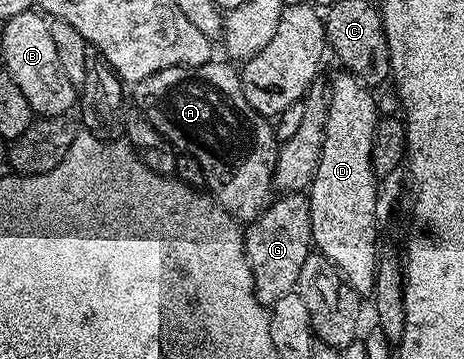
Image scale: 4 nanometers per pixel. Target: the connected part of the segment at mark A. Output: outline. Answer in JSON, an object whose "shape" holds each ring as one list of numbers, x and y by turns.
{"shape":[[211,60,205,62,203,66,173,66,172,68,164,68,160,72,156,72,152,76,148,76,144,80,133,83,132,90,134,90,134,98,132,94,132,102,134,102,139,111,145,114,146,121,150,125,156,128,156,132,160,132,162,137,174,147,175,151,178,152,189,152,194,155,196,160,200,164,200,168,203,169,203,174,206,177,205,189,215,198,216,201,222,207,224,207,227,212,229,212,234,218,237,218,239,223,249,224,254,221,254,219,259,218,270,205,272,201,272,195,275,193,276,187,274,184,274,169,276,168,276,162,278,160,278,147,280,145,280,138,274,135,274,130,272,127,271,119,266,118,262,114,257,114,252,108,252,104,248,104,248,96,244,96,244,88,242,87,242,76,241,73,229,61,221,60,222,62,217,62,217,60]]}

